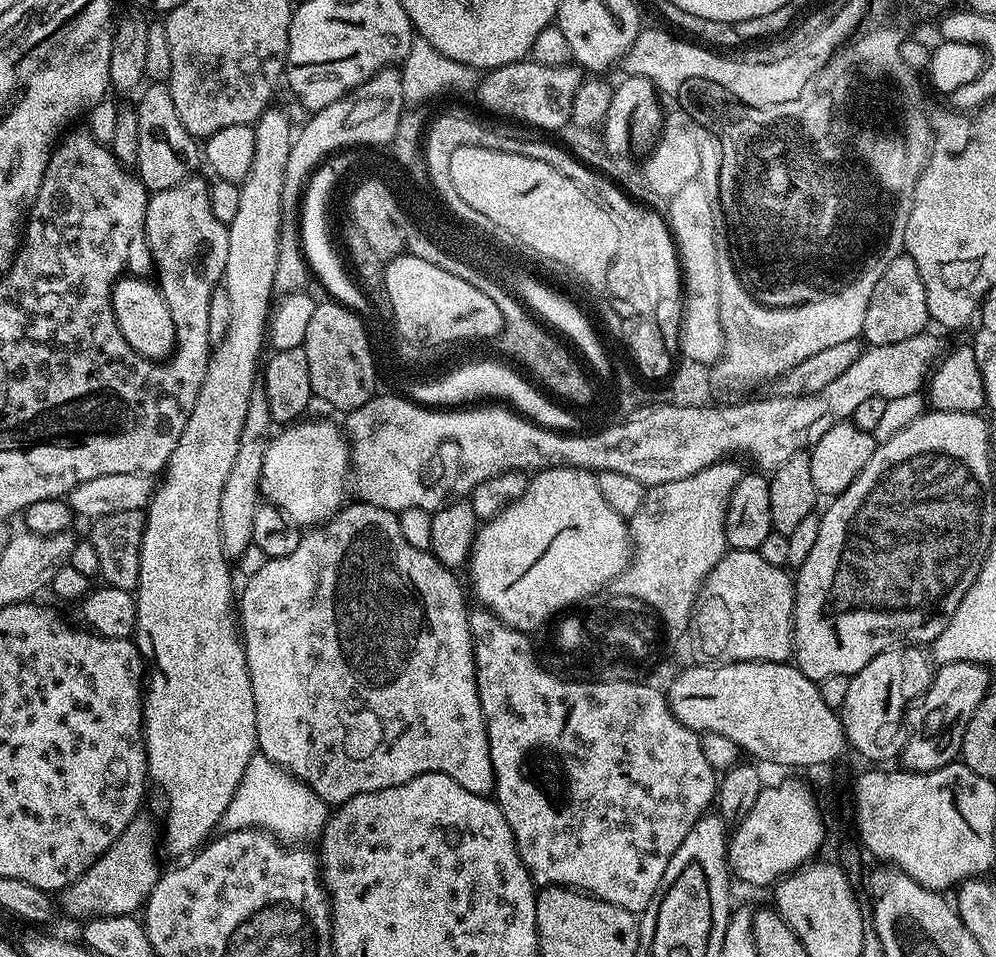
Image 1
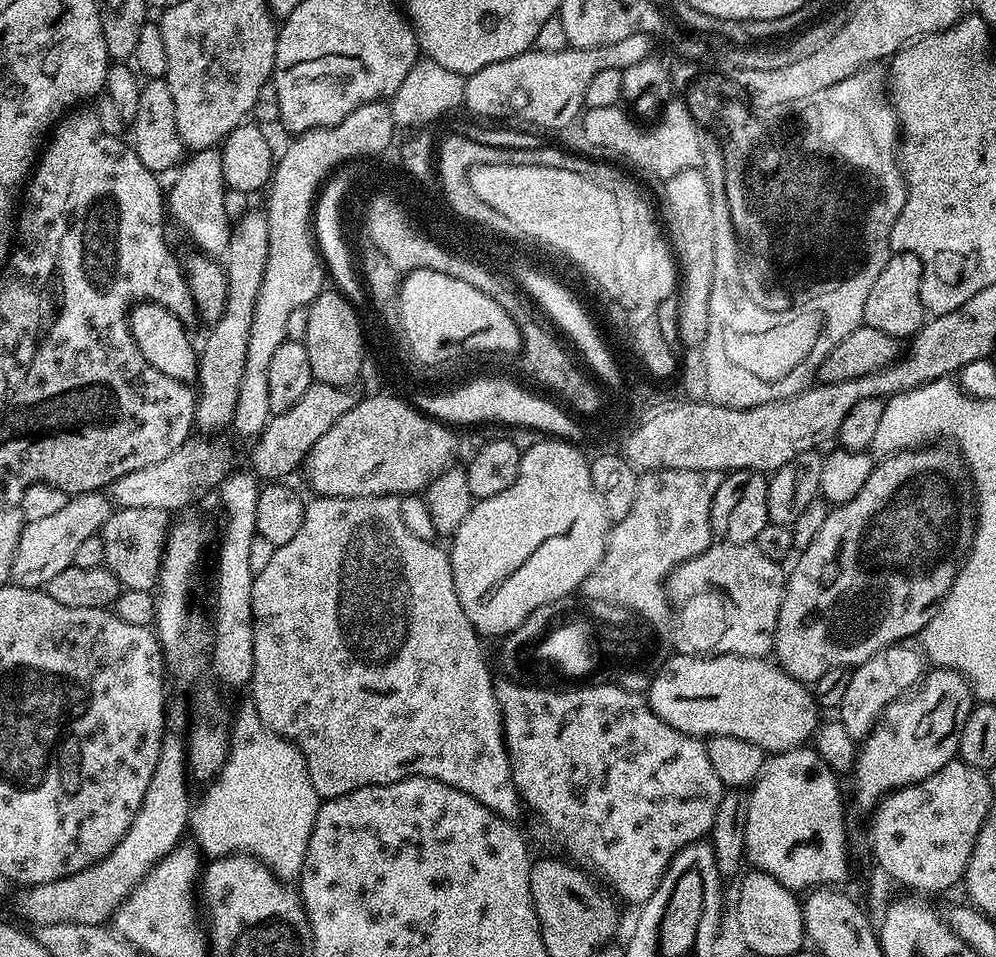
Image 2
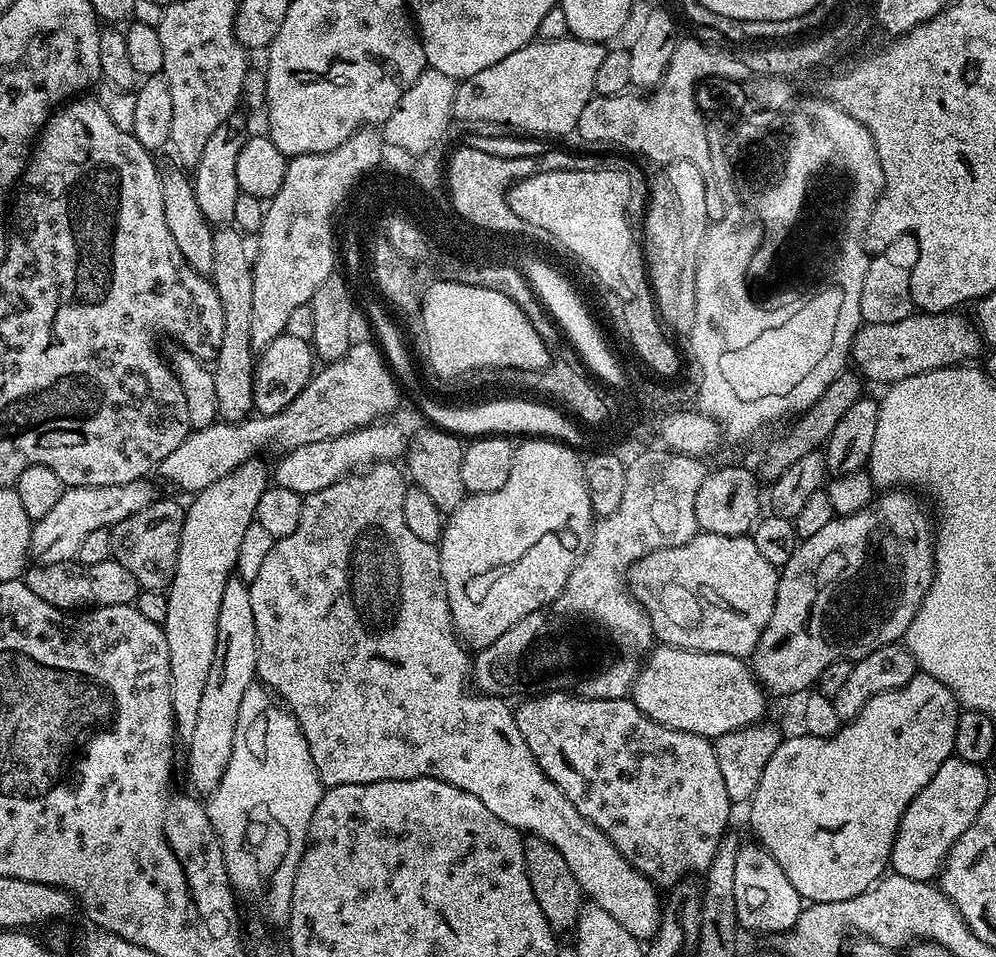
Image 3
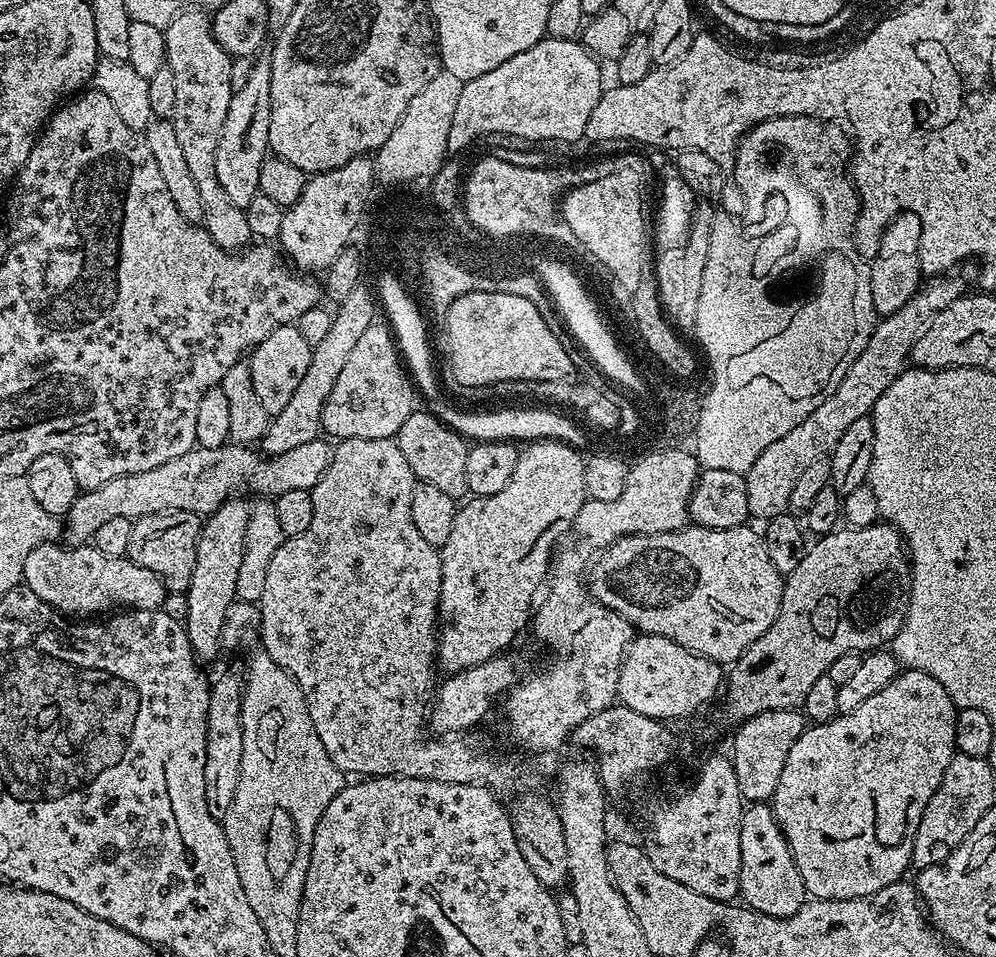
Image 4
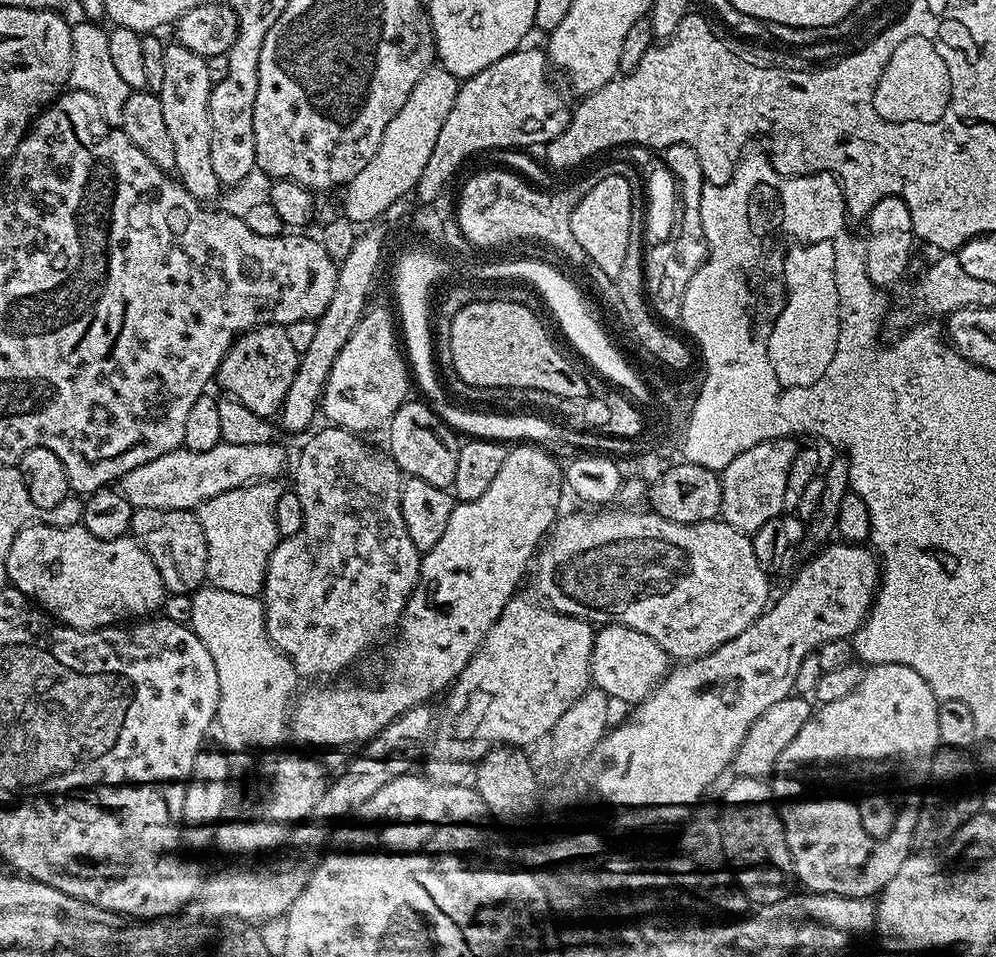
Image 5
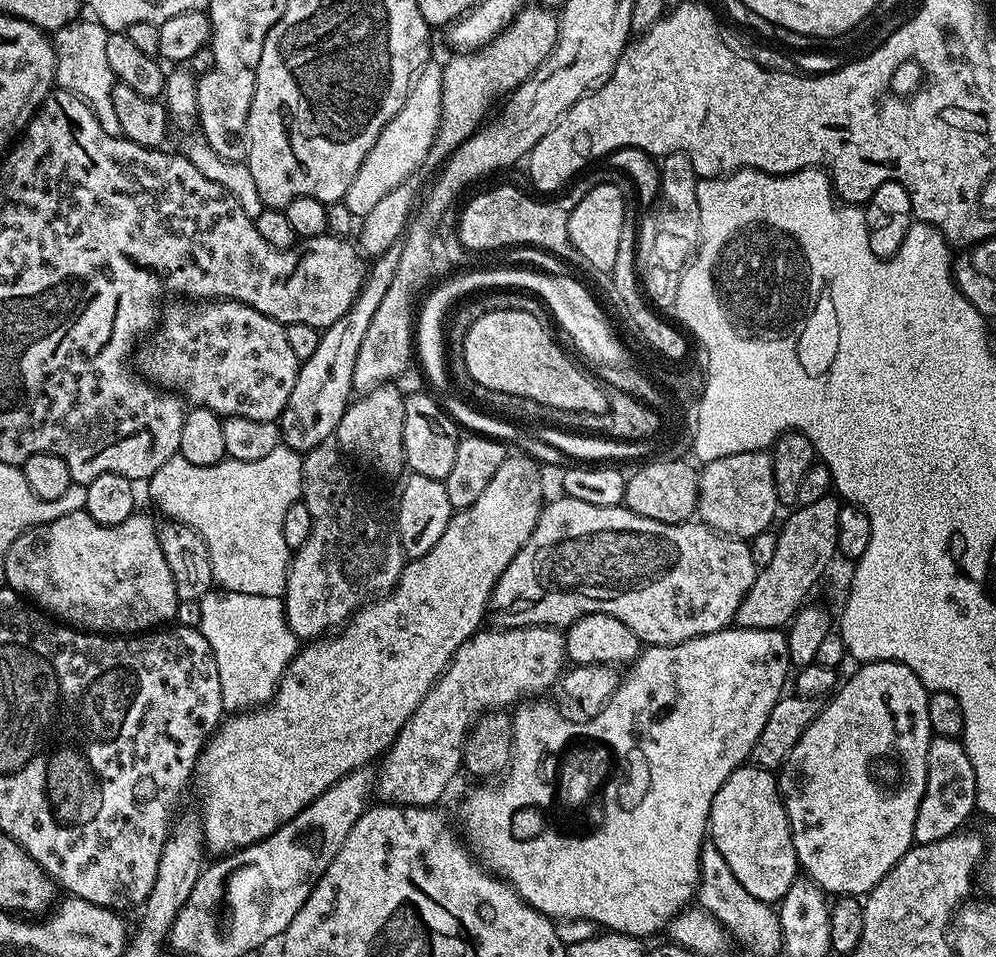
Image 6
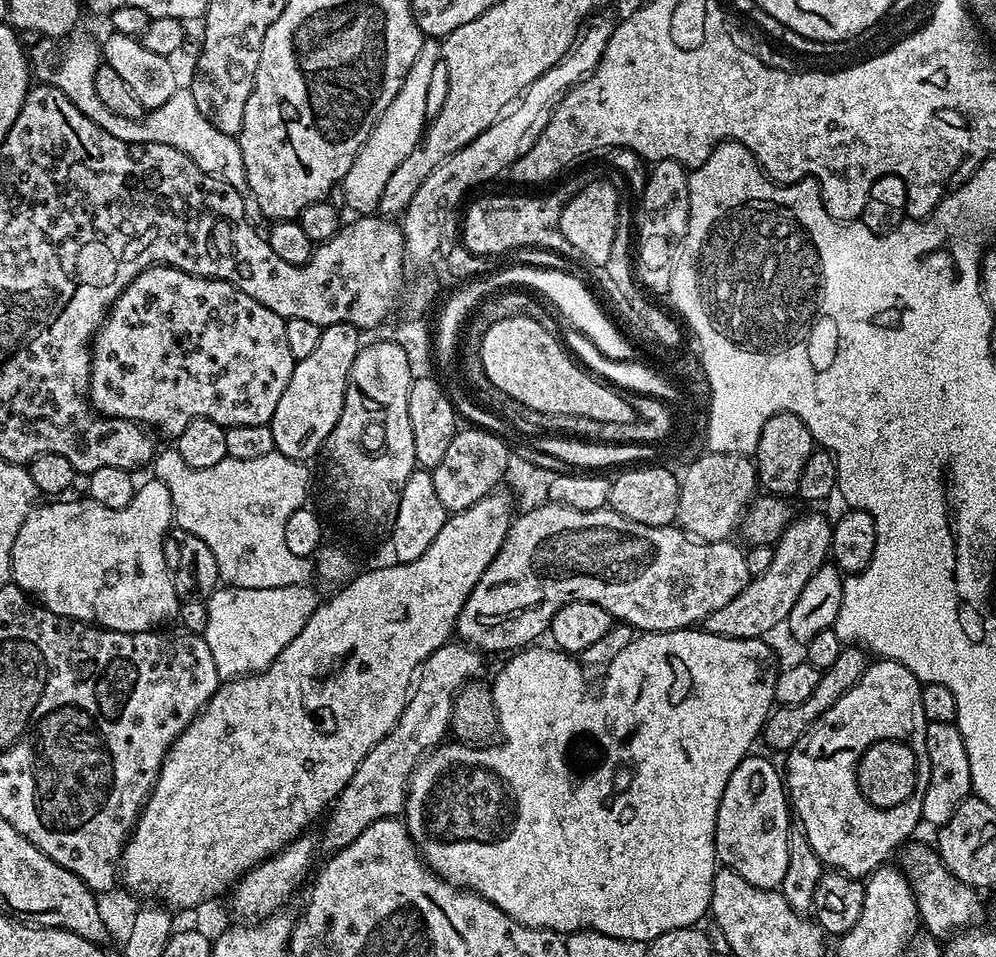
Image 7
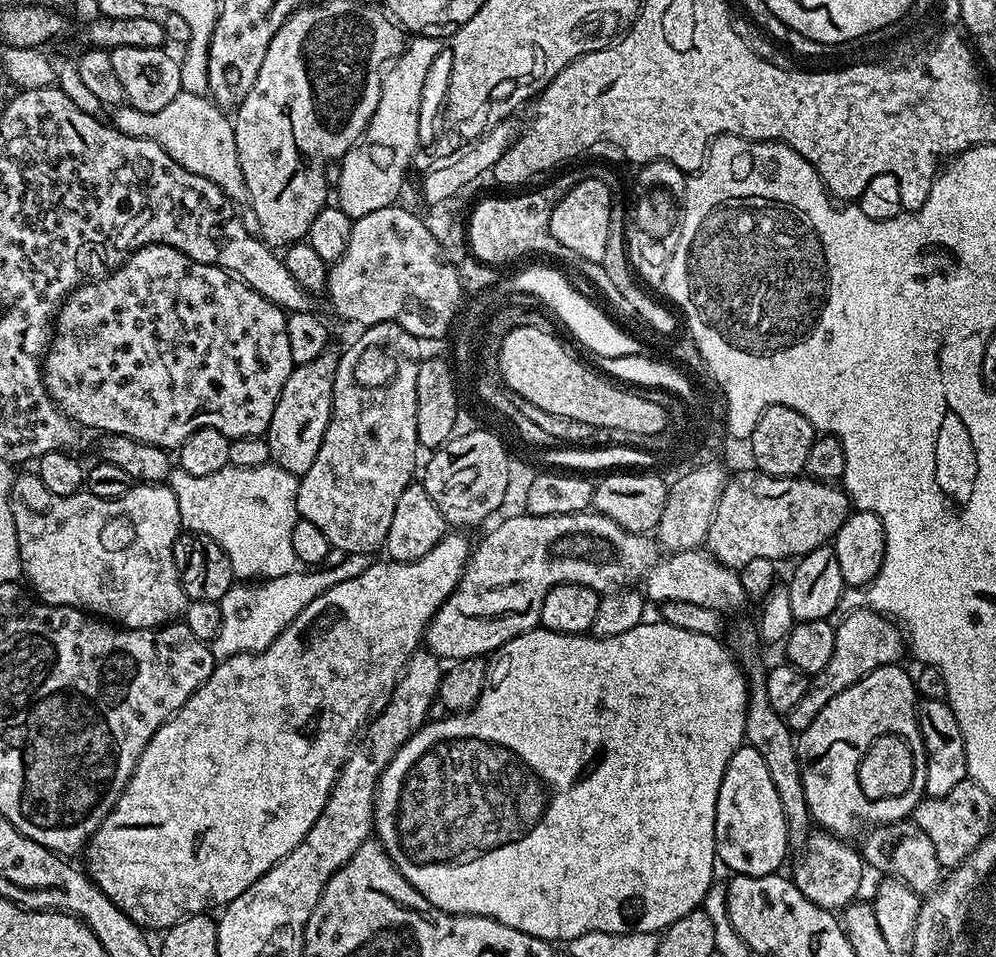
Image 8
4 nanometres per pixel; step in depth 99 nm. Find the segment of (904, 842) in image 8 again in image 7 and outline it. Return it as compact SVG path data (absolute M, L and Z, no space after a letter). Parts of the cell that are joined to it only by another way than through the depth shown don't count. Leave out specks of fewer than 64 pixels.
M908 842L899 849L898 867L912 887L916 896L916 911L923 931L929 936L948 938L953 934L977 923L980 916L980 896L977 889L963 884L950 874L948 867L940 860L935 847Z

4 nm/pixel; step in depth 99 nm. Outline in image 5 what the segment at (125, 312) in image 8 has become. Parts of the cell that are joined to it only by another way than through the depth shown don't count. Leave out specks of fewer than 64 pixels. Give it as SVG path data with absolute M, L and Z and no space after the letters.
M261 324L237 335L236 341L229 346L228 353L218 366L215 383L220 384L221 393L242 402L246 410L254 410L254 414L272 418L284 404L286 390L290 390L290 382L294 382L299 365L299 355L294 346L290 346L290 338L286 338L284 328Z

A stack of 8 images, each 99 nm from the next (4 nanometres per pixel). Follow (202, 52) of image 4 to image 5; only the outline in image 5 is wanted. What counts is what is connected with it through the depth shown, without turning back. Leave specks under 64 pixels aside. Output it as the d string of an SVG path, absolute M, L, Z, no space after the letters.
M169 43L164 50L166 67L162 69L162 86L158 95L162 102L162 115L170 138L174 141L174 169L184 189L201 202L212 202L222 191L219 178L214 174L214 162L210 162L212 127L210 126L210 94L214 75L208 69L205 57L186 50L186 46Z

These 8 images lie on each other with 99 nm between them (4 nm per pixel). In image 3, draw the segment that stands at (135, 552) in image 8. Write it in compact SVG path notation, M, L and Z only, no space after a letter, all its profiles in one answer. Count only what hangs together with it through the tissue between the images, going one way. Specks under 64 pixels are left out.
M109 558L106 562L80 566L77 569L73 576L68 576L68 564L36 564L23 573L22 579L26 586L30 586L30 590L34 590L34 594L38 594L38 598L42 598L42 602L50 602L50 606L65 610L132 604L138 595L136 579L117 560Z

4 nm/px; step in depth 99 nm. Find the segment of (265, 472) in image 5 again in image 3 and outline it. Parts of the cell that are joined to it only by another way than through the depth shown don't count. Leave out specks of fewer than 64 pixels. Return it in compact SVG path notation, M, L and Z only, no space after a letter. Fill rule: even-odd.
M375 422L344 433L340 437L310 442L309 445L288 450L279 457L276 468L274 464L275 487L294 490L305 497L357 470L363 470L373 464L399 461L399 456L401 459L406 452L406 435L404 436L398 425L386 423L388 422ZM147 479L115 484L114 486L78 486L65 487L62 498L46 513L46 518L35 521L30 534L28 556L36 564L68 564L76 560L78 546L82 546L82 538L94 534L94 530L112 529L118 522L130 518L130 514L138 514L138 510L146 510L158 492L148 485Z

